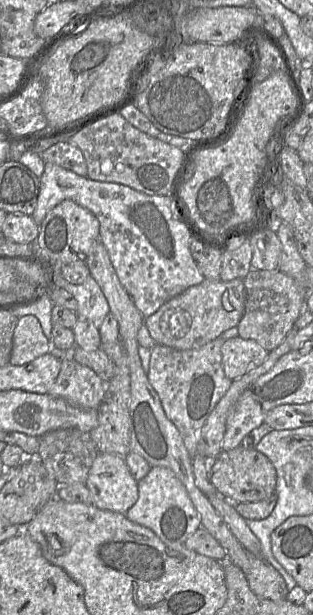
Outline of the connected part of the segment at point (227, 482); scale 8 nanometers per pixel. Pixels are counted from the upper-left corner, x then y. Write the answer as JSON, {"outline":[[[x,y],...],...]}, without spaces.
{"outline":[[[240,445],[220,453],[210,473],[210,481],[217,493],[233,504],[253,503],[266,500],[275,494],[277,475],[275,467],[264,454]]]}

